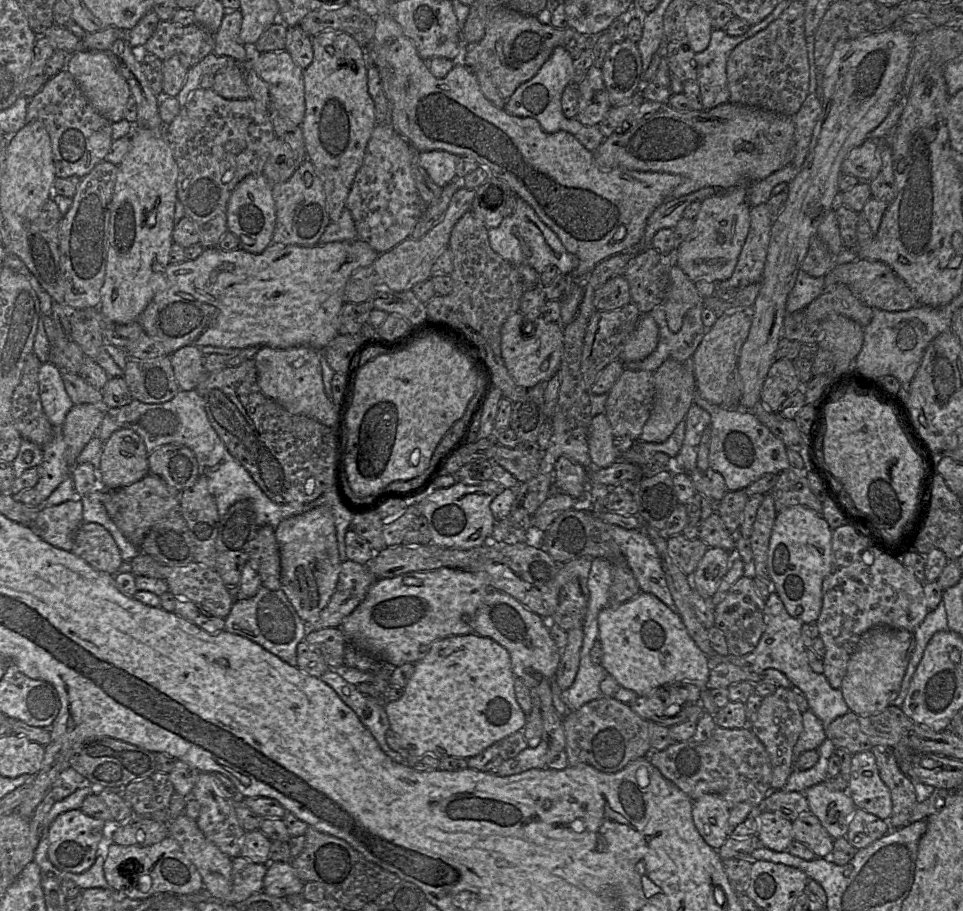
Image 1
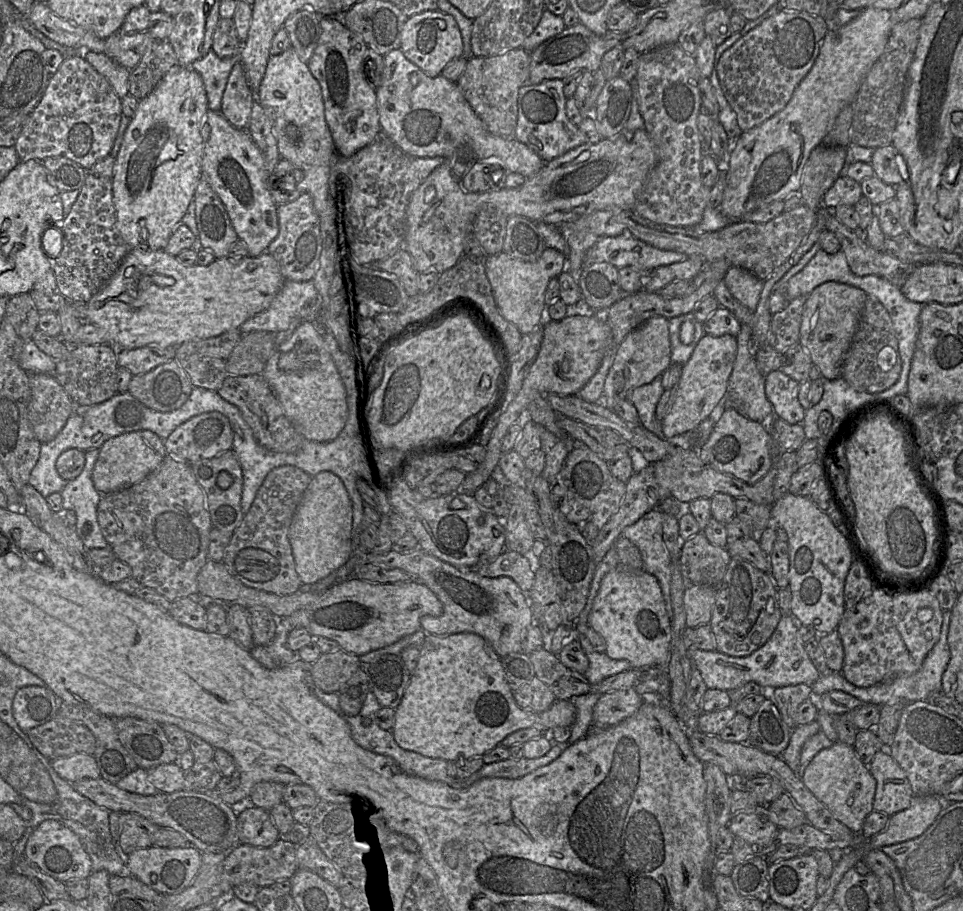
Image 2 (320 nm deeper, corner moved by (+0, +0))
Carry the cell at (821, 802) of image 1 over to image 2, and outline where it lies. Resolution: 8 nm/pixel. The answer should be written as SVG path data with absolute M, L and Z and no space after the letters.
M837 741L822 749L806 767L801 780L838 821L854 834L861 833L865 818L873 811L876 780L857 756L854 746Z

